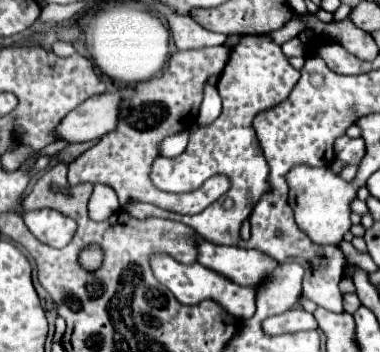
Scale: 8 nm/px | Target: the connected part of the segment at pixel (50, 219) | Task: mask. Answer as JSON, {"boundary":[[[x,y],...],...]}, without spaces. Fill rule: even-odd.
{"boundary":[[[33,210],[33,212],[23,212],[23,217],[32,235],[52,247],[64,247],[74,237],[76,231],[74,219],[66,217],[60,211]]]}

